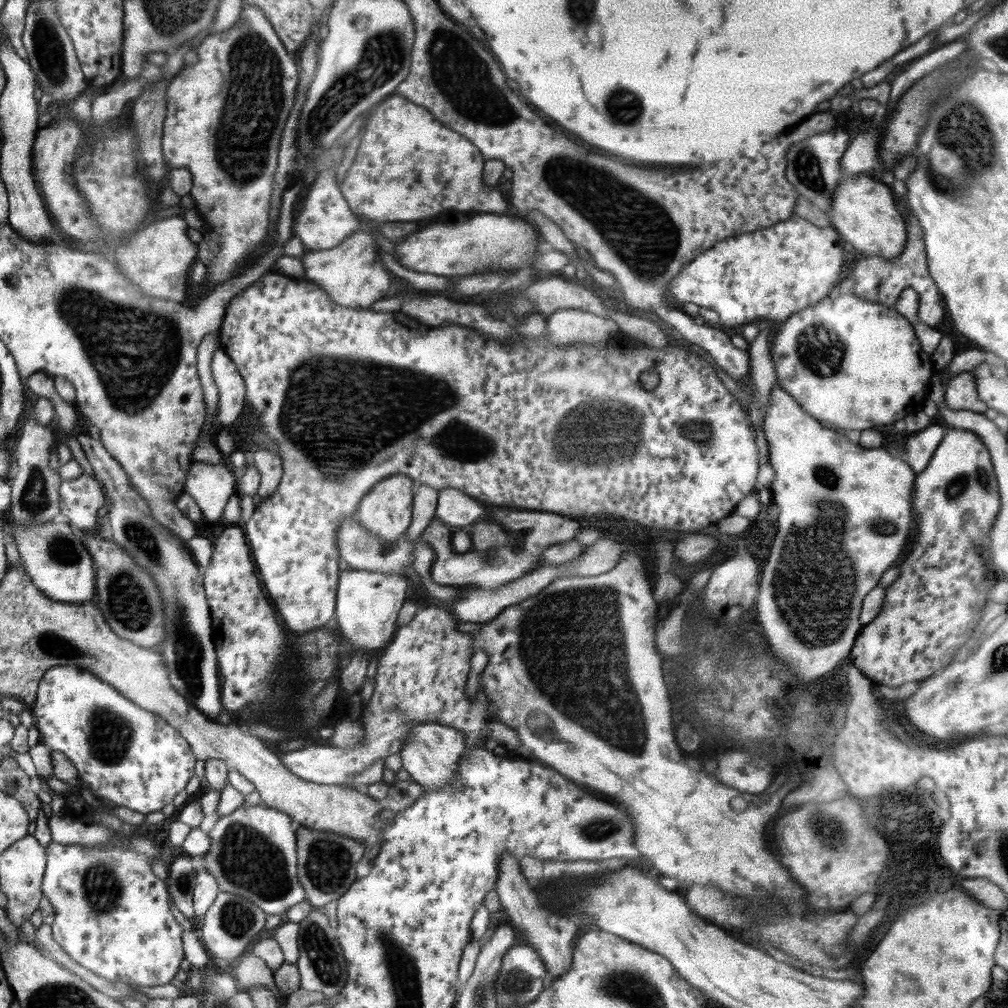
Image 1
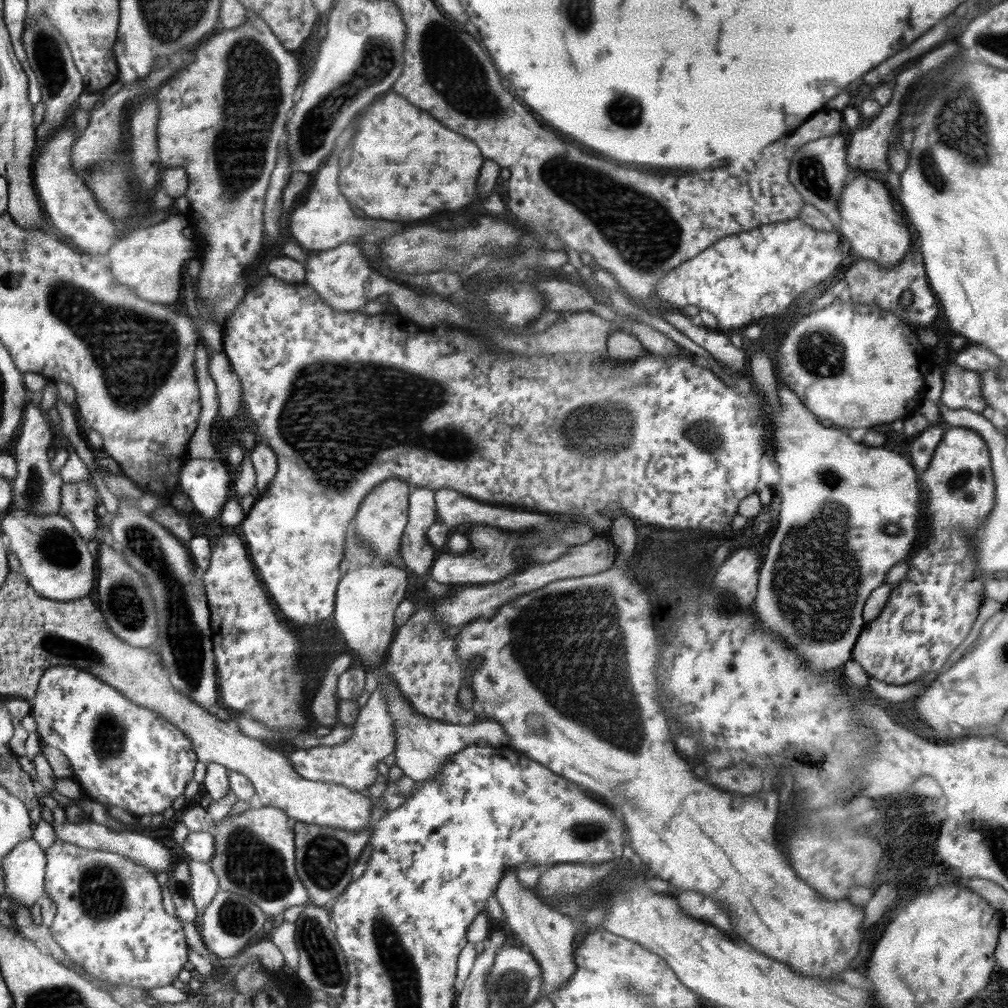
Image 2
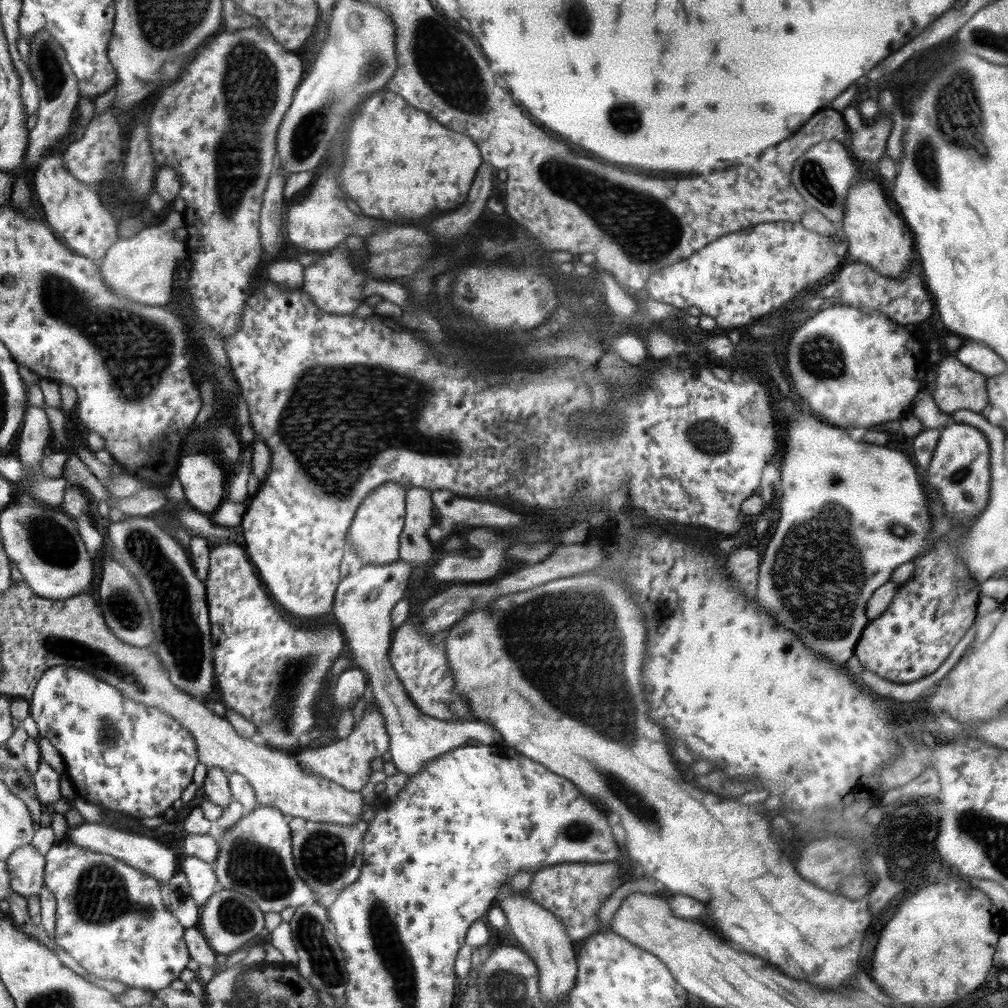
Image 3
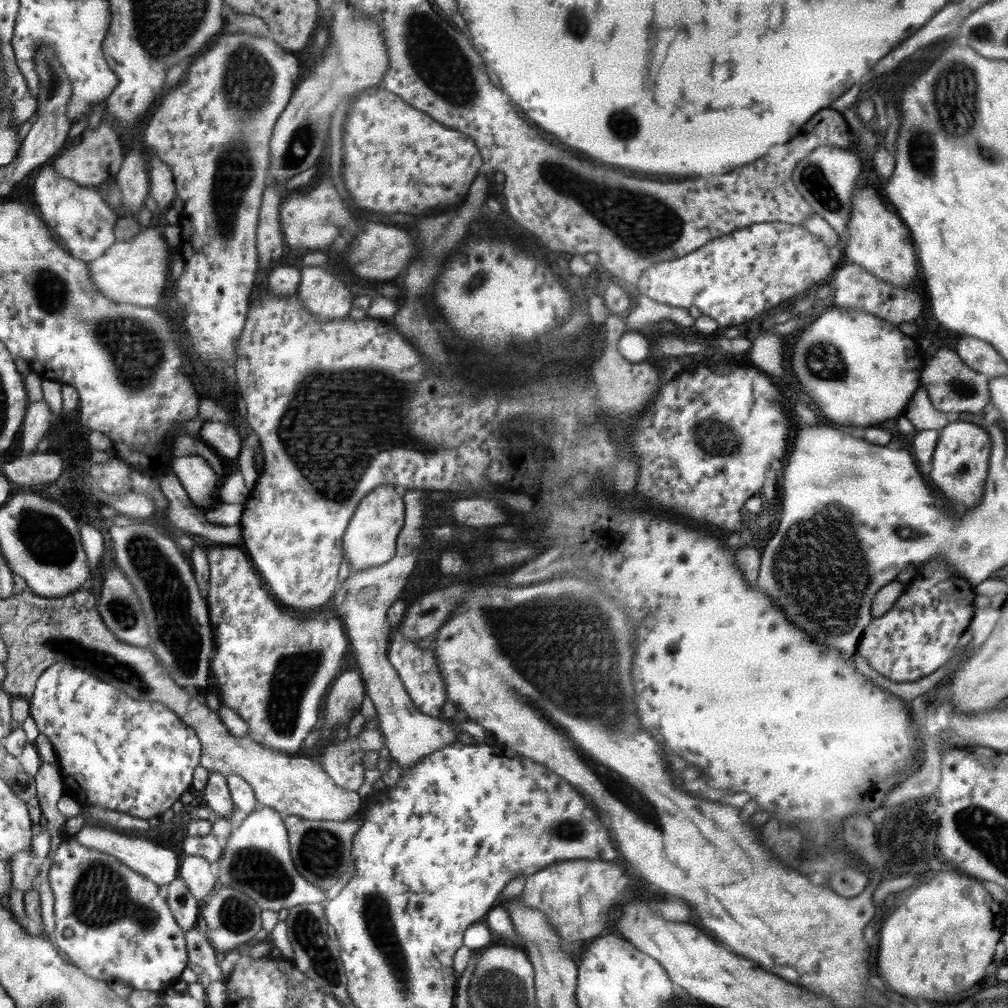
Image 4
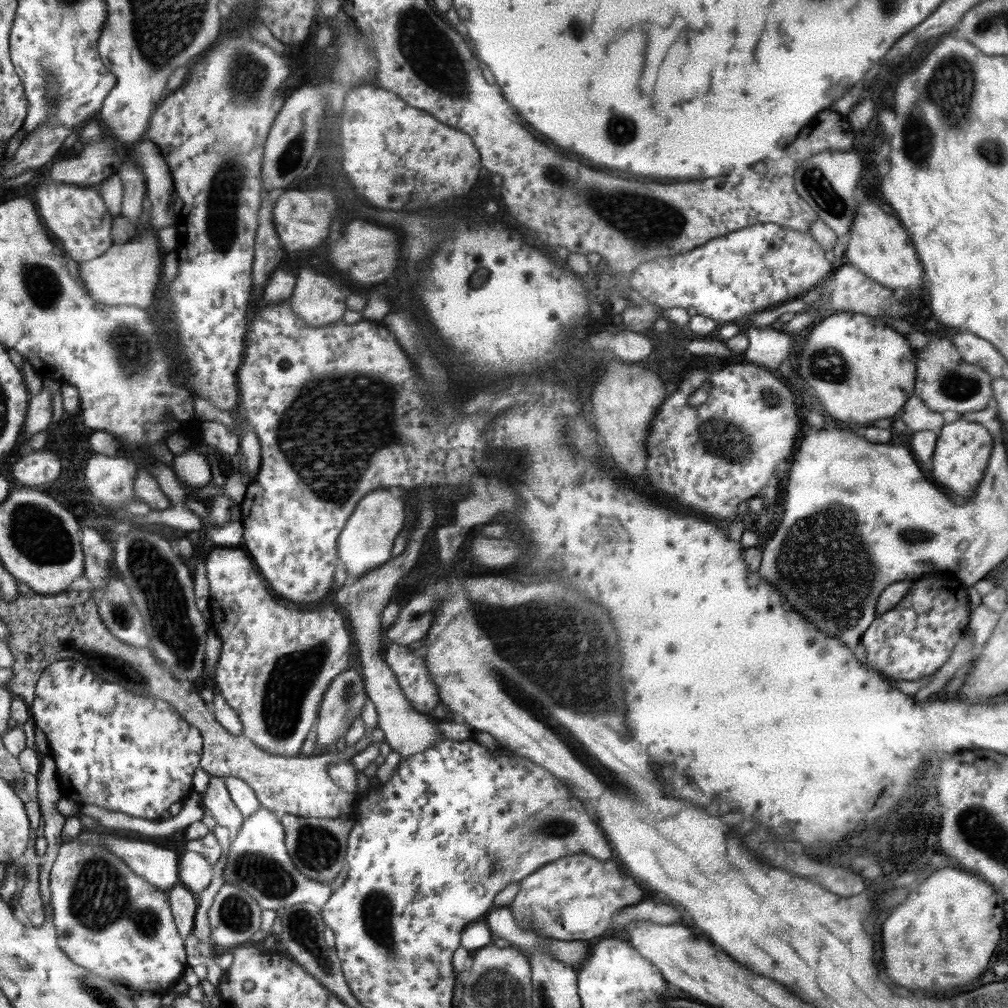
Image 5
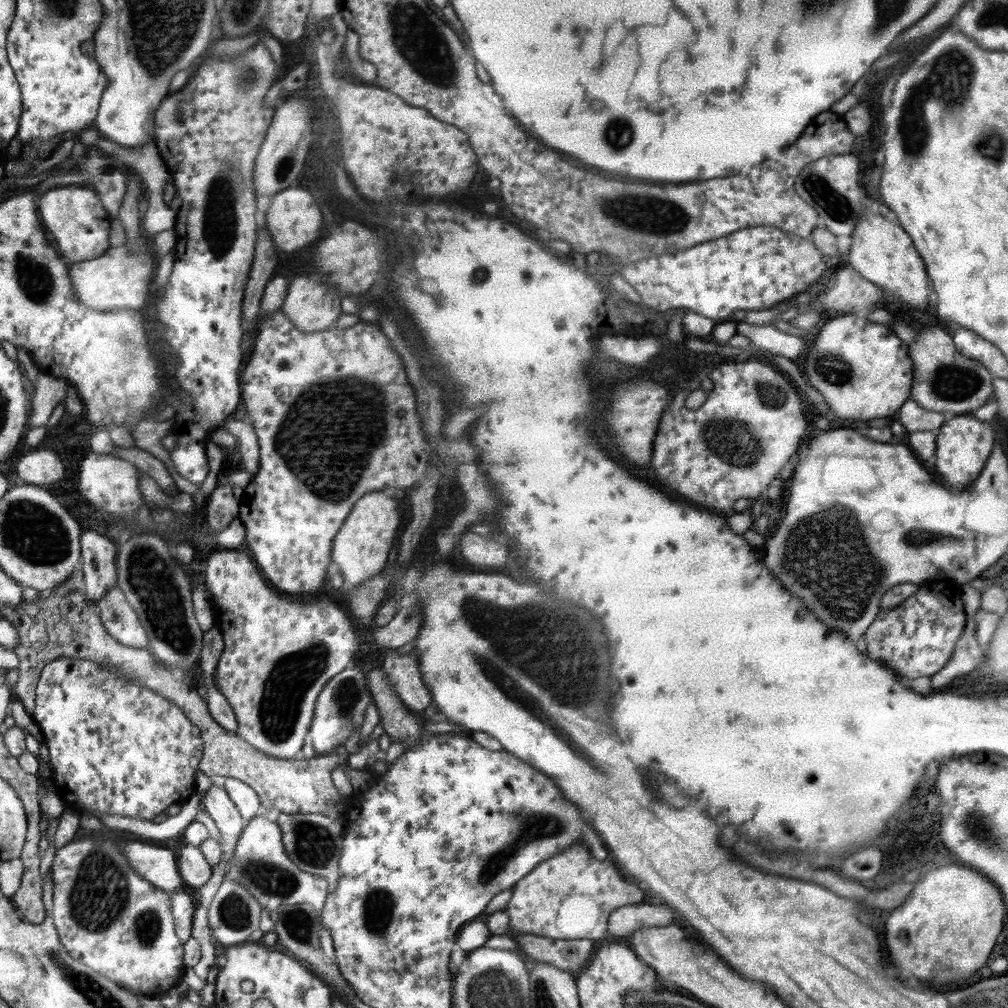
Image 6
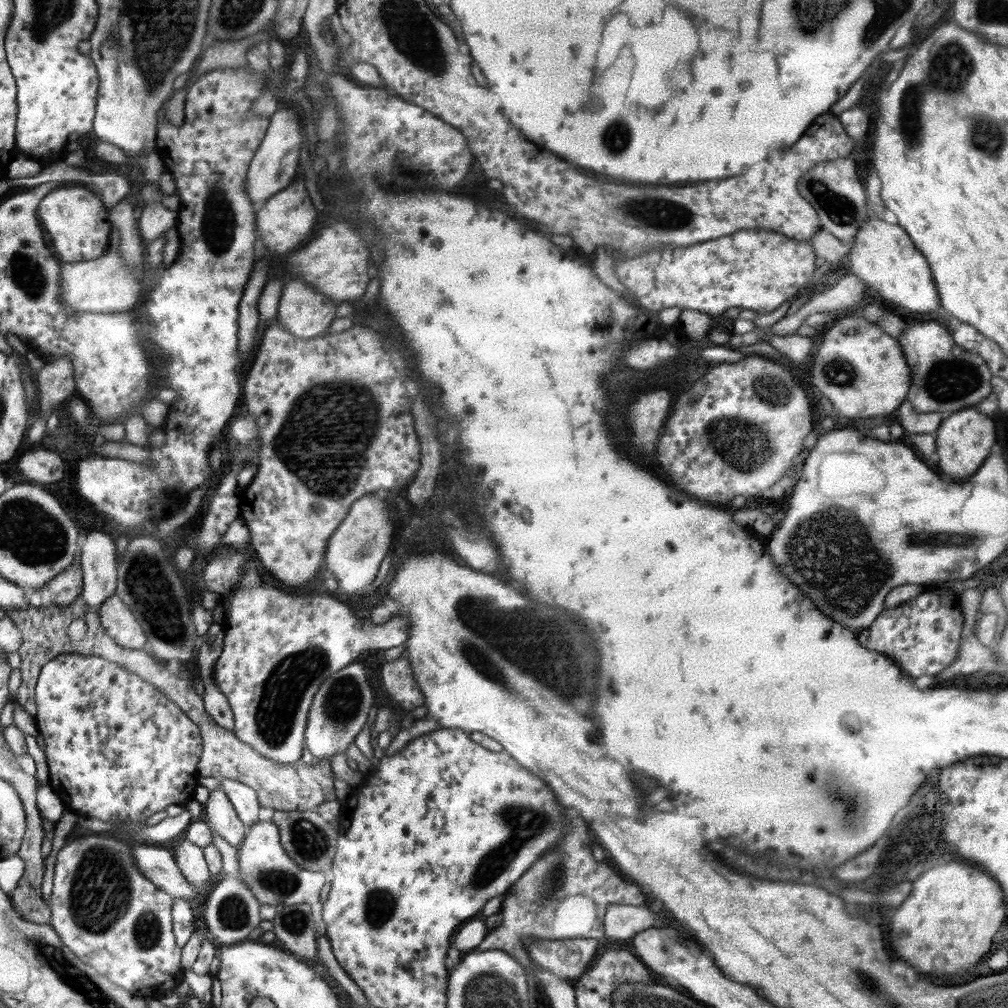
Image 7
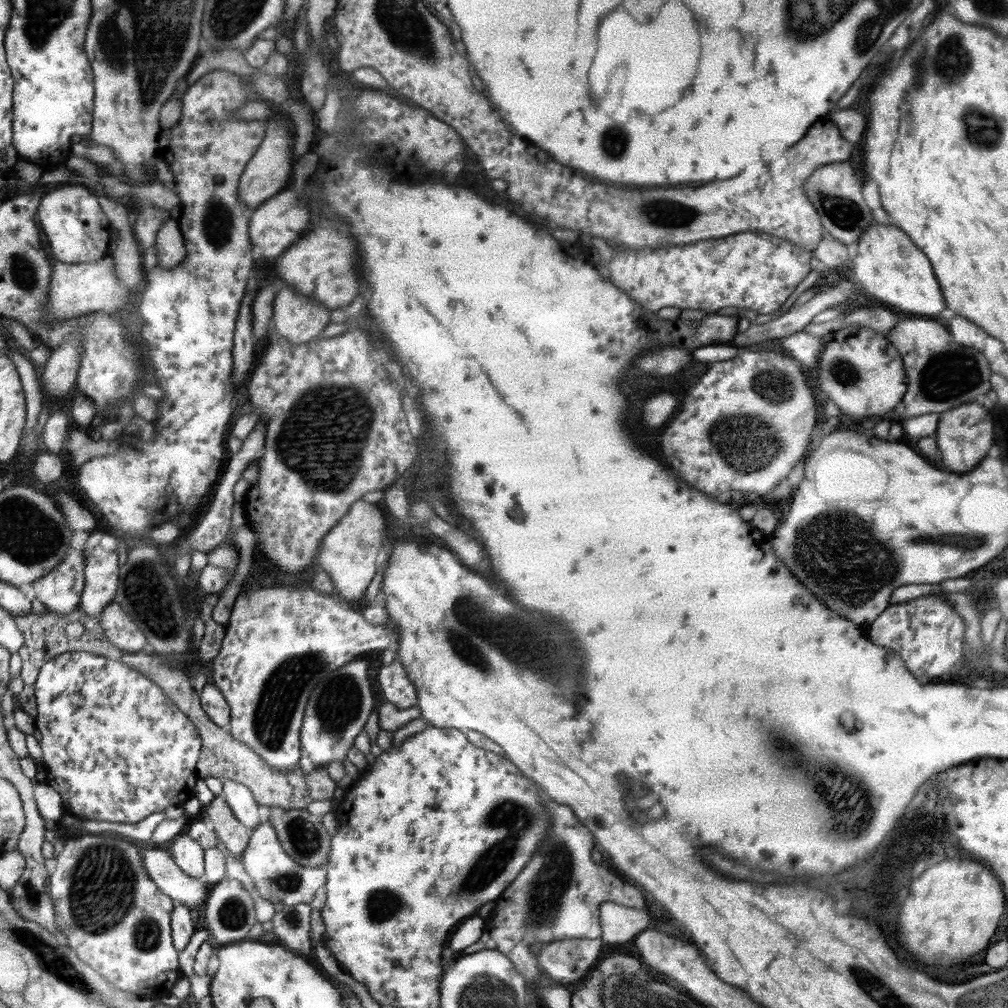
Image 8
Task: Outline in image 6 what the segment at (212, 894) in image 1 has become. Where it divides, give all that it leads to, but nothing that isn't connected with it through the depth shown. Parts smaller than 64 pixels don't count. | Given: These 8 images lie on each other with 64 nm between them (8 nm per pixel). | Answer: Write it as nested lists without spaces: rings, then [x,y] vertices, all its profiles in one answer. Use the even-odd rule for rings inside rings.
[[[184,846],[176,862],[180,877],[190,891],[198,891],[212,876],[212,868],[198,846]]]

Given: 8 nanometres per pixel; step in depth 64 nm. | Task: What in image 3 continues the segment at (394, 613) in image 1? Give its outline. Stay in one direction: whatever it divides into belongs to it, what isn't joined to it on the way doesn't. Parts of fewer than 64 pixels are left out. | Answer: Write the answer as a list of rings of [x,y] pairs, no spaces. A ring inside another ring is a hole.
[[[402,559],[384,565],[364,565],[357,573],[345,576],[338,583],[330,612],[331,620],[337,623],[354,654],[354,667],[365,673],[368,684],[371,684],[374,702],[385,718],[392,762],[397,770],[409,777],[425,770],[441,754],[464,746],[469,740],[493,746],[503,742],[502,735],[494,727],[478,720],[445,721],[421,713],[392,668],[389,650],[394,628],[390,613],[404,596],[412,567],[410,562]]]

